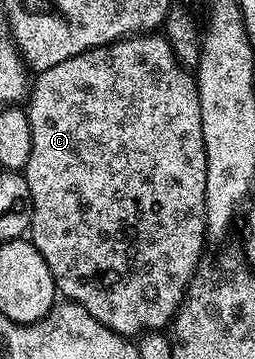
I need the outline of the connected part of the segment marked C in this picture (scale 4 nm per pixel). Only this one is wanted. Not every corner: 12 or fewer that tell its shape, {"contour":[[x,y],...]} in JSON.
{"contour":[[133,34],[31,81],[30,239],[119,336],[206,245],[195,75]]}

